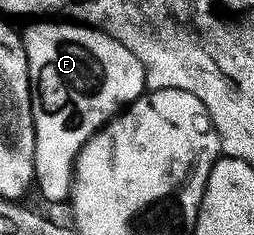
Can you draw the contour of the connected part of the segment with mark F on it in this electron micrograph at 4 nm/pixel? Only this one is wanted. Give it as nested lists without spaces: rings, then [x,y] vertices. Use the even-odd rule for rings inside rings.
[[[56,19],[37,21],[28,33],[26,29],[24,37],[36,132],[34,185],[46,200],[67,202],[76,157],[102,126],[145,92],[144,65],[120,40],[99,27],[87,23],[59,25]]]

